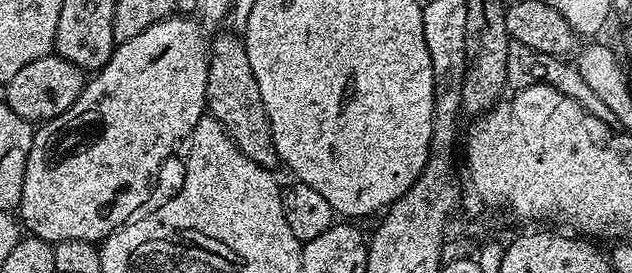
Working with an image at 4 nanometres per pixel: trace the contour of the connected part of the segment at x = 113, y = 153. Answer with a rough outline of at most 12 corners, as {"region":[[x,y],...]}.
{"region":[[211,34],[116,44],[34,130],[30,236],[97,243],[207,111]]}

